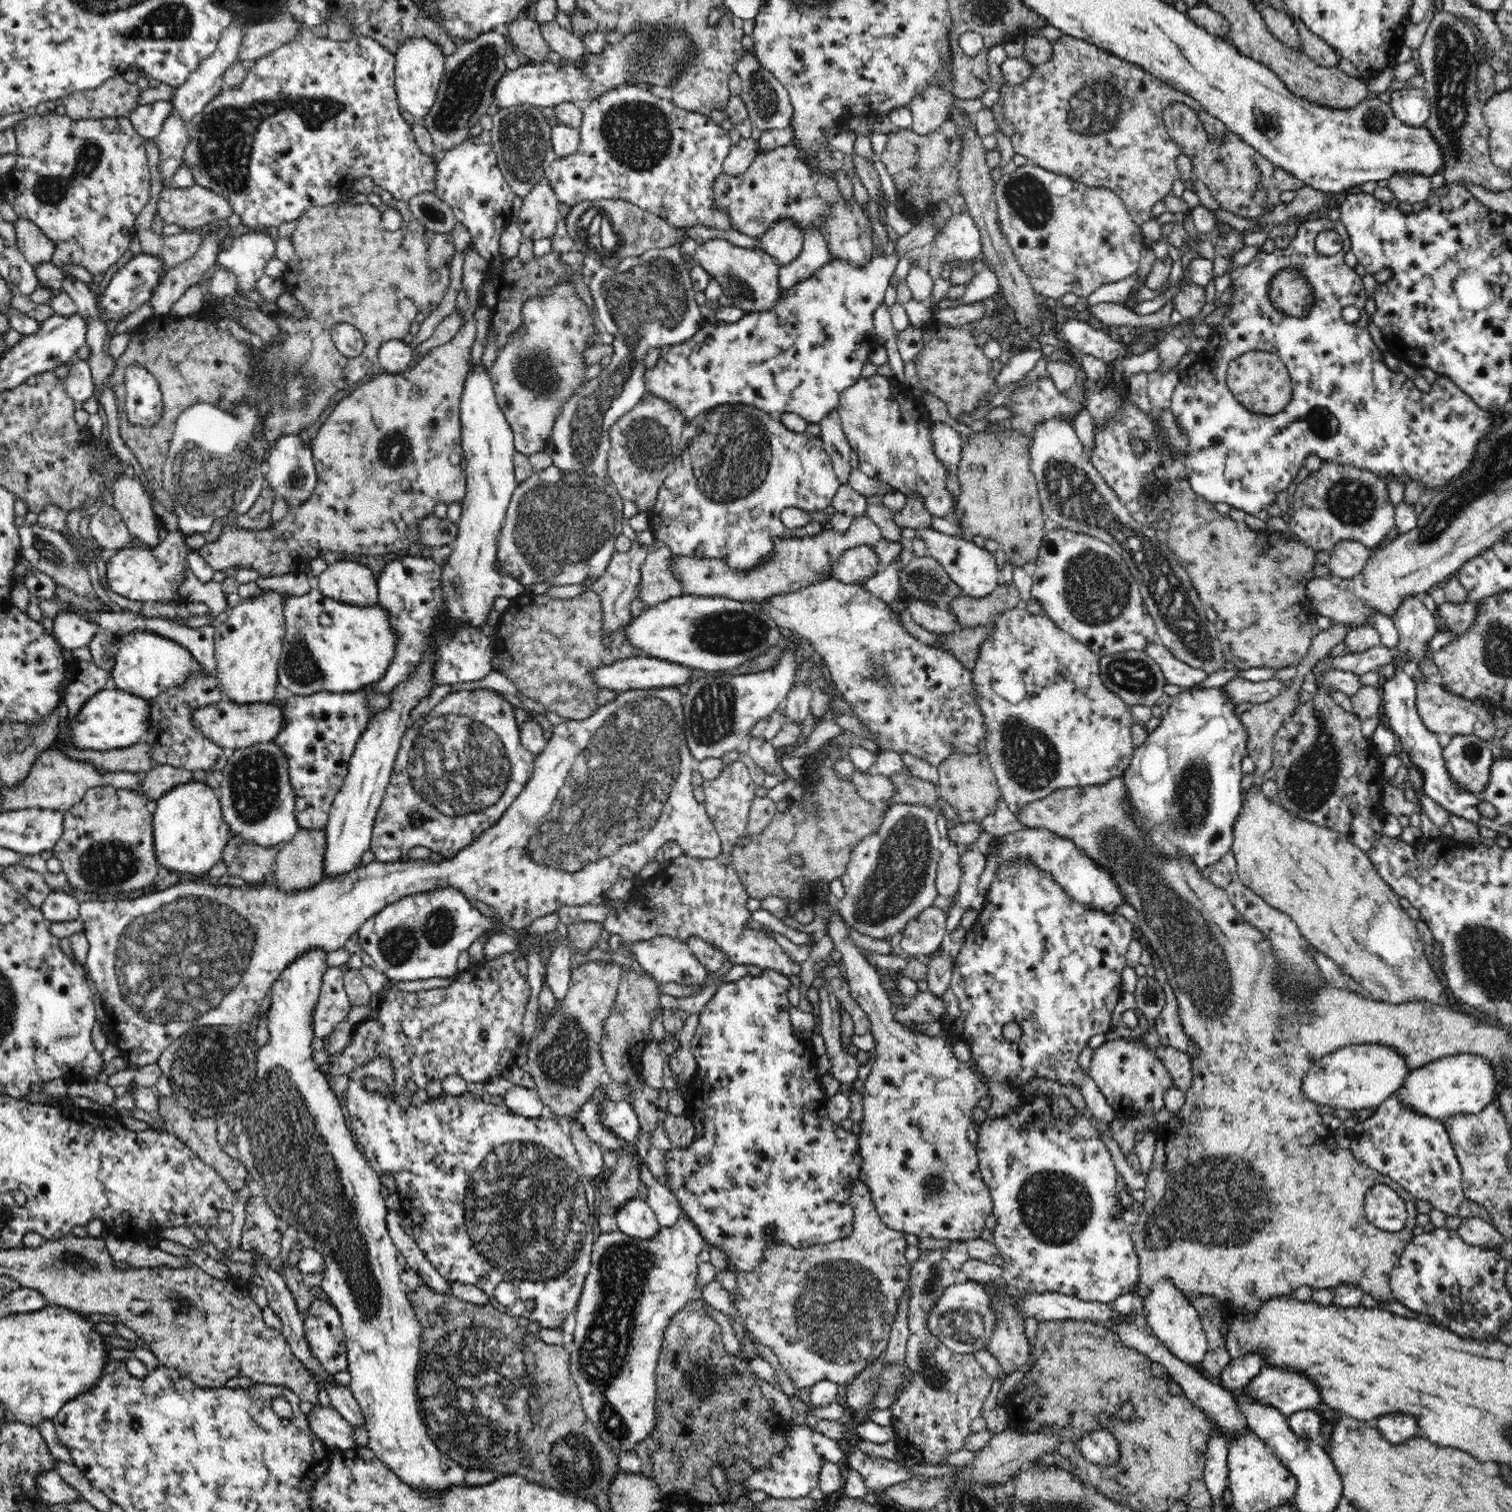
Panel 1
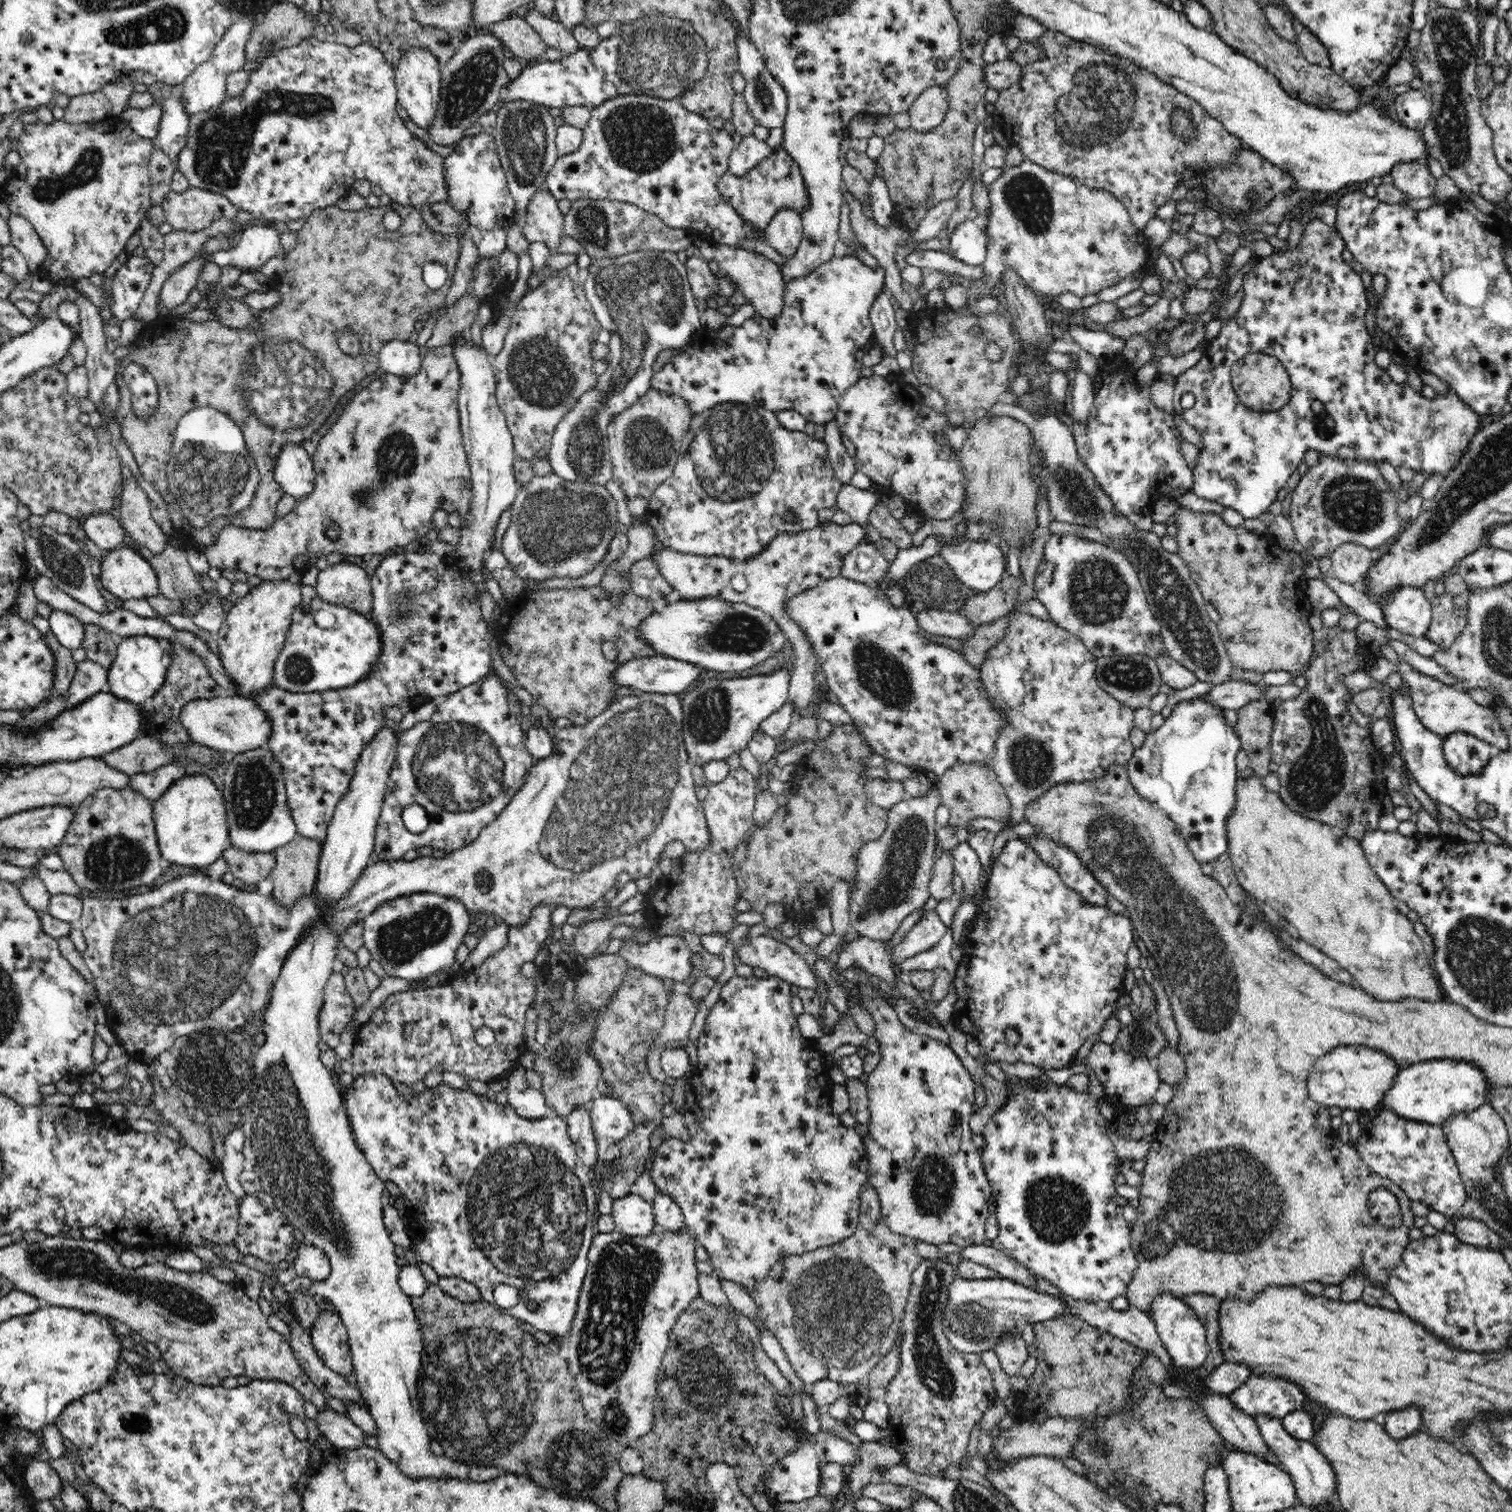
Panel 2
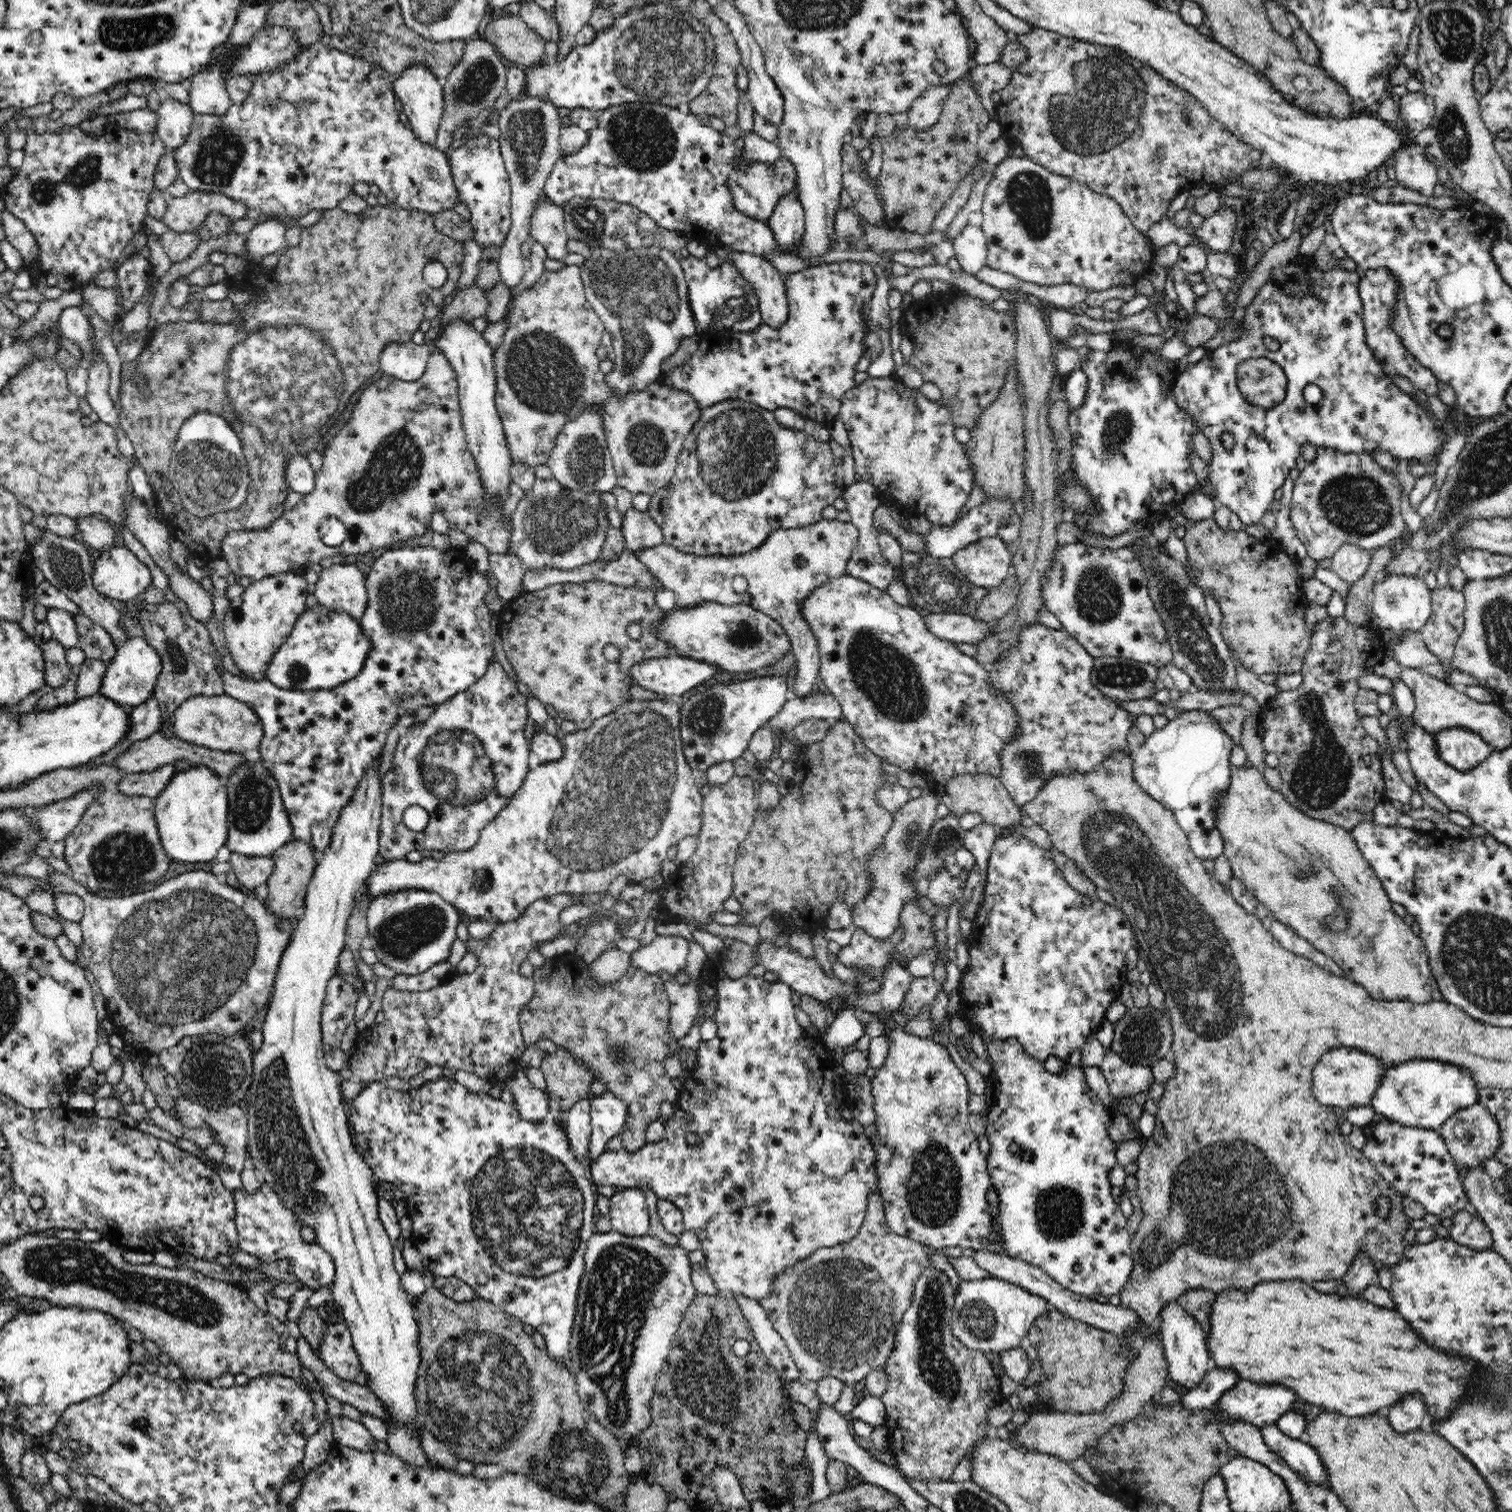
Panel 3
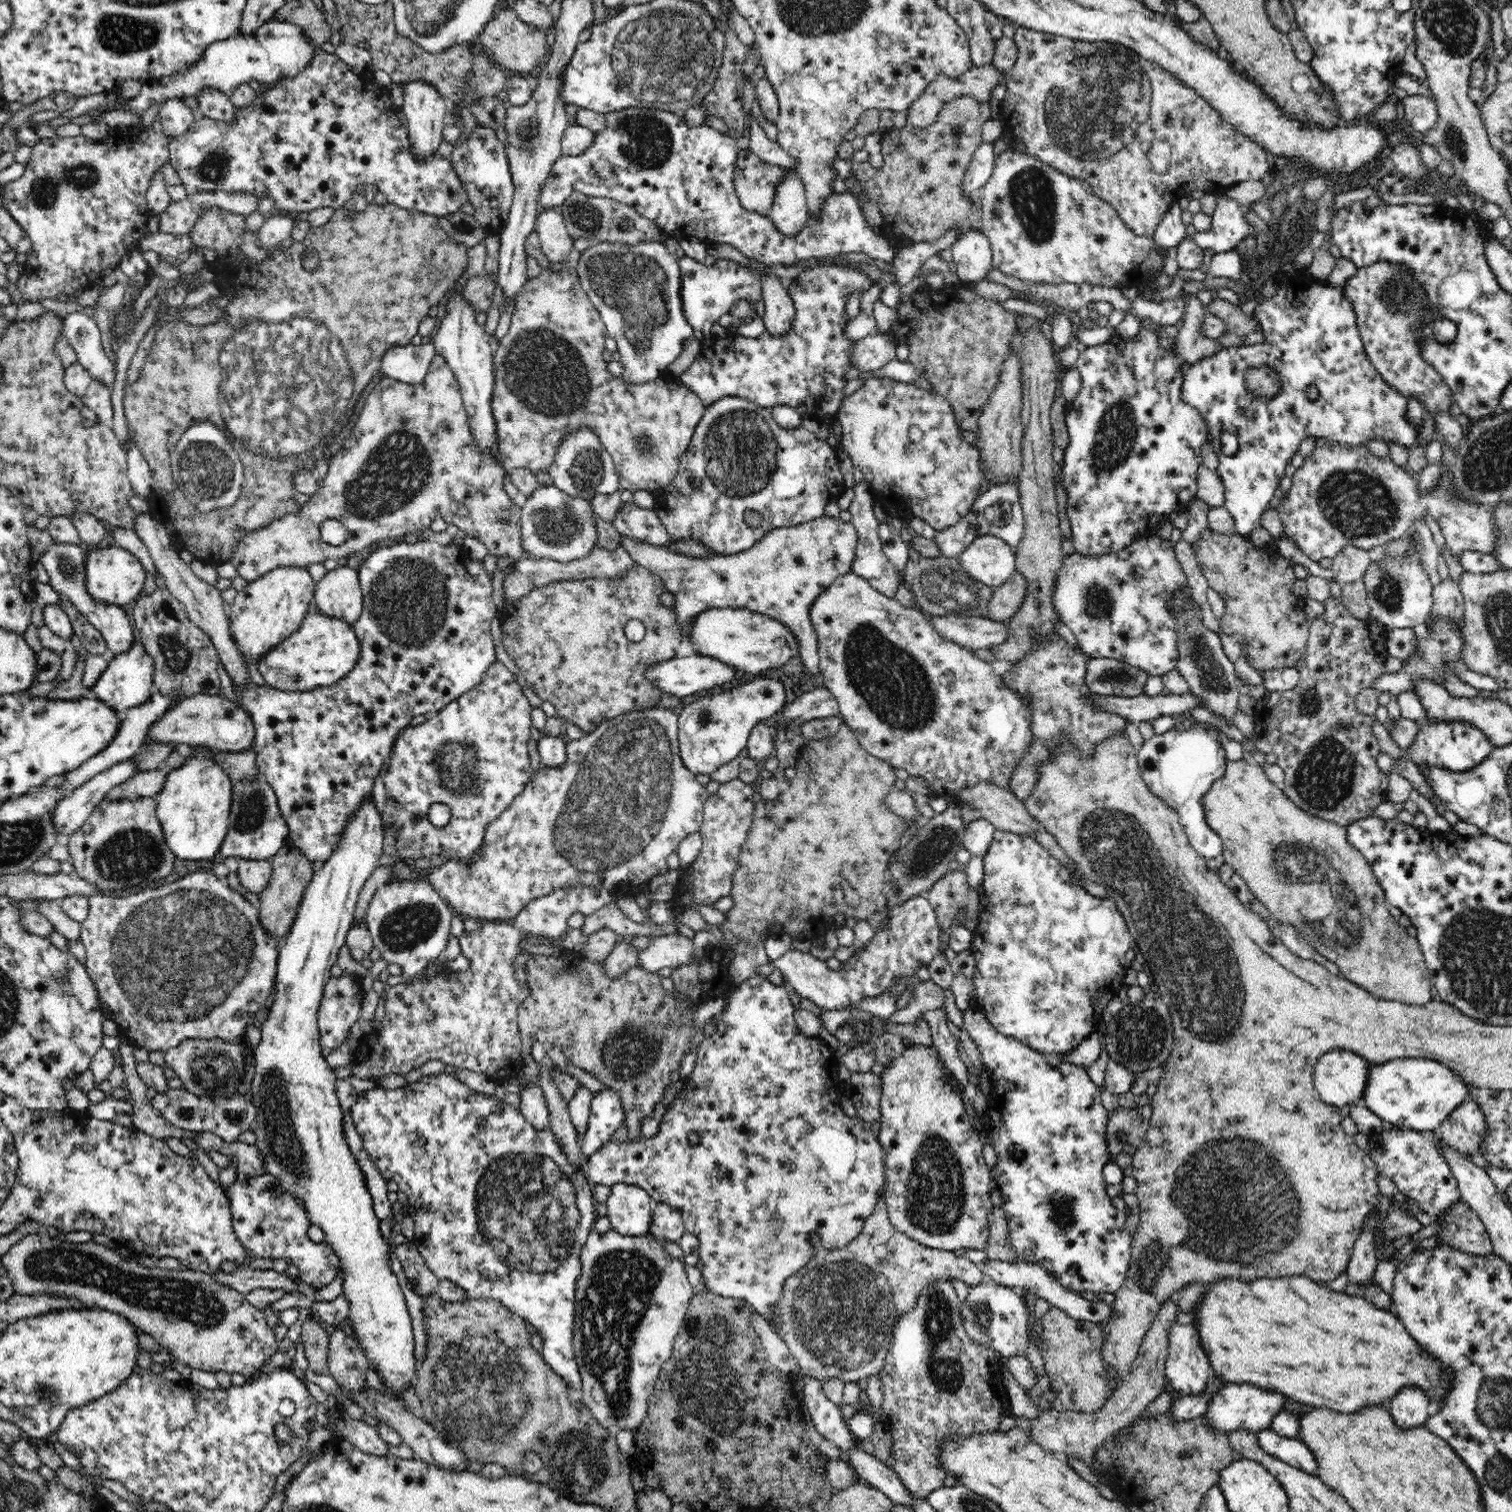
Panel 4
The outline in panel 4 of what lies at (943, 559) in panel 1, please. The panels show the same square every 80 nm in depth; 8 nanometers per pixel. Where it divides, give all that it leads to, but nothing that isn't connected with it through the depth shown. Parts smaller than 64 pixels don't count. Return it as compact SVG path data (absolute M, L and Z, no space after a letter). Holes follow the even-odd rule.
M978 536L956 559L969 576L992 588L1000 587L1017 571L1014 548L1010 547L1004 540L994 536Z

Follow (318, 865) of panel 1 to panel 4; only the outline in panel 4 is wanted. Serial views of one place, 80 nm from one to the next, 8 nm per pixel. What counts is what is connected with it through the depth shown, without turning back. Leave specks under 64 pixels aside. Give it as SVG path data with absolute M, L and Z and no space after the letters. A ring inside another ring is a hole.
M284 844L270 859L273 868L268 886L259 893L261 904L260 917L268 931L273 931L280 937L280 942L290 932L294 919L304 896L307 884L313 877L314 868L308 857L302 853L302 849L296 845Z

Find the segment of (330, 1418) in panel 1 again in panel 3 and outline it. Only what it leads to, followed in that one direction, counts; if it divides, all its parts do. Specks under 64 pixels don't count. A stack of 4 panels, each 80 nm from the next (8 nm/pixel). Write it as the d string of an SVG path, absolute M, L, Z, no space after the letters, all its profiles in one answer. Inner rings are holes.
M332 1416L333 1438L344 1447L355 1448L362 1452L373 1452L376 1442L372 1433L362 1425L348 1417Z

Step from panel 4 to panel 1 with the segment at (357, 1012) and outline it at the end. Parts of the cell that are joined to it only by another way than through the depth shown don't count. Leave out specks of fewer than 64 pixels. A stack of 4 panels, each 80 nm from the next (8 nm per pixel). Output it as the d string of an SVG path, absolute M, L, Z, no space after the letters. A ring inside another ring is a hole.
M332 971L322 982L321 996L315 1006L314 1037L328 1039L334 1028L349 1016L352 1008L342 977Z

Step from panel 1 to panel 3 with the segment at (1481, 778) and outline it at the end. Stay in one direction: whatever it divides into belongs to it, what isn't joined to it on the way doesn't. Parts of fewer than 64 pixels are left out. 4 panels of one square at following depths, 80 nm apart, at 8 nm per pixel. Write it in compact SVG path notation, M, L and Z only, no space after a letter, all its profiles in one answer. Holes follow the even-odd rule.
M1464 727L1434 733L1438 756L1452 768L1466 772L1483 763L1494 751L1478 733Z

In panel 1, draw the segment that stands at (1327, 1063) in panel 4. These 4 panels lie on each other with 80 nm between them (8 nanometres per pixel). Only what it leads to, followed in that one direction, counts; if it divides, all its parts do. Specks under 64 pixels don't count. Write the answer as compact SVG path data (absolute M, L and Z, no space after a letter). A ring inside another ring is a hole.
M1357 1044L1346 1045L1338 1051L1330 1052L1330 1055L1317 1058L1312 1069L1306 1072L1302 1080L1302 1091L1308 1100L1319 1105L1331 1106L1334 1109L1345 1108L1348 1111L1362 1110L1362 1108L1372 1108L1380 1106L1382 1102L1388 1100L1393 1093L1403 1086L1406 1075L1412 1070L1406 1065L1406 1060L1396 1048L1390 1048L1386 1044Z

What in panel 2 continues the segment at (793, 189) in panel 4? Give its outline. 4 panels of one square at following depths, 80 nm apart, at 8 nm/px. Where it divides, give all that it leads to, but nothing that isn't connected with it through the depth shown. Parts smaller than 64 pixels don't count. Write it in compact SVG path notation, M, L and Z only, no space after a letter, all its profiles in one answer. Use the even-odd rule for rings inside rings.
M782 210L774 215L764 230L763 239L767 246L777 252L781 258L790 258L796 254L803 237L803 216L792 210Z

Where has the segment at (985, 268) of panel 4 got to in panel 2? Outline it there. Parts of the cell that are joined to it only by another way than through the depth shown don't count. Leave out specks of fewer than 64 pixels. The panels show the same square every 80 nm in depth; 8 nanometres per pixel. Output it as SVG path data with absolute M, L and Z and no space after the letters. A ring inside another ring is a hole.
M966 219L957 224L949 240L948 254L964 264L982 265L987 255L987 238L978 220Z

